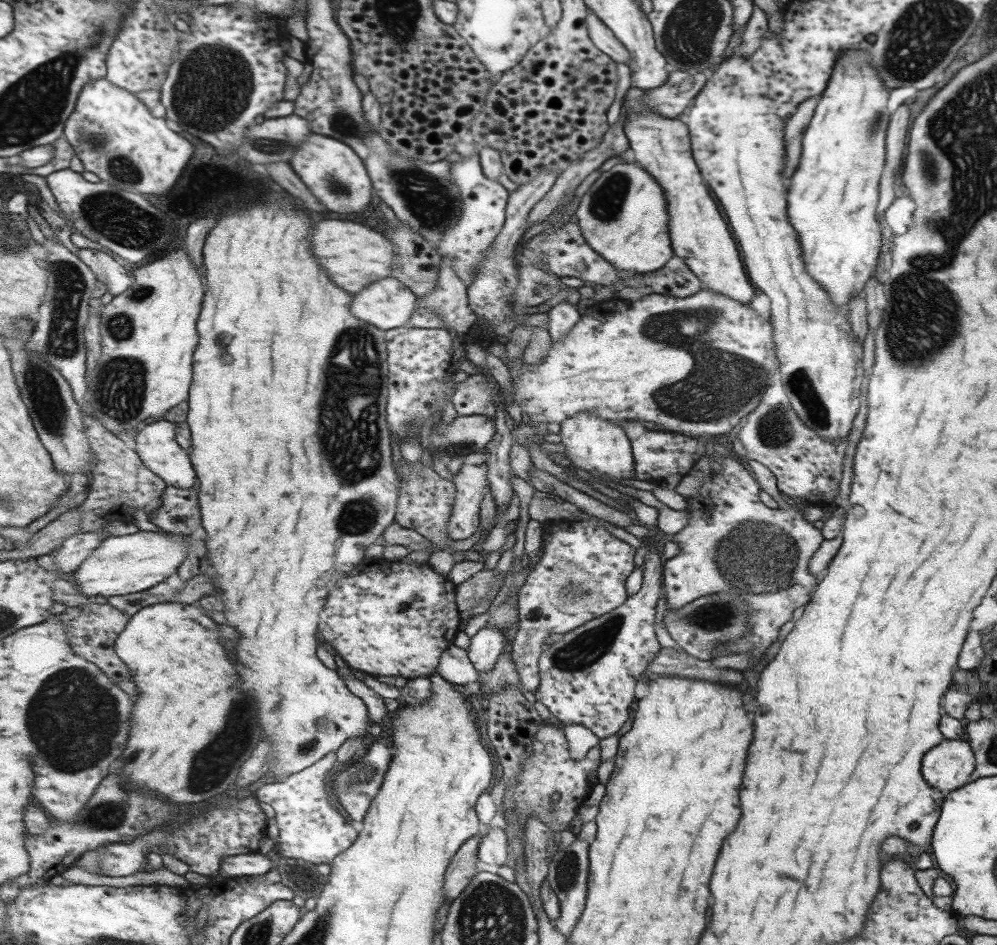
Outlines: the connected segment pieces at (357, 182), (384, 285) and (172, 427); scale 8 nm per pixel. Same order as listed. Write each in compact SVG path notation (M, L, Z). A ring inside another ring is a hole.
M314 134L298 148L296 158L292 160L294 170L302 176L302 180L314 190L322 204L336 212L360 212L370 202L371 176L366 174L367 166L360 156L356 156L355 148L343 140L323 134Z
M394 277L376 280L355 296L352 312L360 320L385 332L404 326L418 309L416 295Z
M168 420L156 421L140 431L133 445L148 464L148 468L152 468L158 476L162 476L169 487L190 489L198 484L198 474L191 454L178 442L178 423Z

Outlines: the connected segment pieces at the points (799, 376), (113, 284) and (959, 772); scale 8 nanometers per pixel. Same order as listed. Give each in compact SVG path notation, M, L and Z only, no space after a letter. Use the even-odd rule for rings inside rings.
M735 53L720 62L712 78L702 88L702 96L698 94L694 97L693 104L683 116L692 132L695 159L711 185L712 192L719 197L720 205L727 213L736 241L743 250L752 282L770 298L770 318L775 325L775 344L781 370L779 373L789 404L796 410L800 420L815 429L824 440L843 440L848 438L852 430L854 417L860 409L860 395L868 380L862 370L862 346L858 344L862 340L856 337L855 330L852 329L846 314L847 307L842 308L832 301L828 290L806 270L803 246L788 216L789 194L786 194L786 184L782 178L784 122L776 114L764 114L770 112L764 96L744 90L740 86L740 80L752 74L750 68L736 66L750 66L750 62Z
M90 248L80 250L79 255L115 297L127 294L134 287L136 283L134 274L130 274L130 270L124 264L120 264L114 256Z
M964 738L948 739L928 750L922 758L922 776L944 794L971 782L978 762Z

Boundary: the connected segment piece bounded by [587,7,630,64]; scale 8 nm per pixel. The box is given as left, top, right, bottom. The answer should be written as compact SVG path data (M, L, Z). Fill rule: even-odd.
M588 9L587 26L591 32L591 40L612 57L617 64L630 63L630 52L622 46L622 42L614 36L614 33L594 14L594 11Z

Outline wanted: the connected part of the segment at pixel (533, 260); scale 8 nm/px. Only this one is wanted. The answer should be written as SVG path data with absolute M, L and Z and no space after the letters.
M569 222L564 226L561 224L561 228L554 234L535 236L528 242L522 244L520 250L514 250L514 263L518 269L522 265L533 265L538 269L542 269L544 263L548 265L548 270L554 273L556 277L576 277L583 281L588 280L596 285L610 285L612 283L622 283L622 280L628 280L632 278L633 274L614 270L610 266L611 262L604 260L602 256L595 252L587 241L582 236L582 229L579 228L578 224Z

